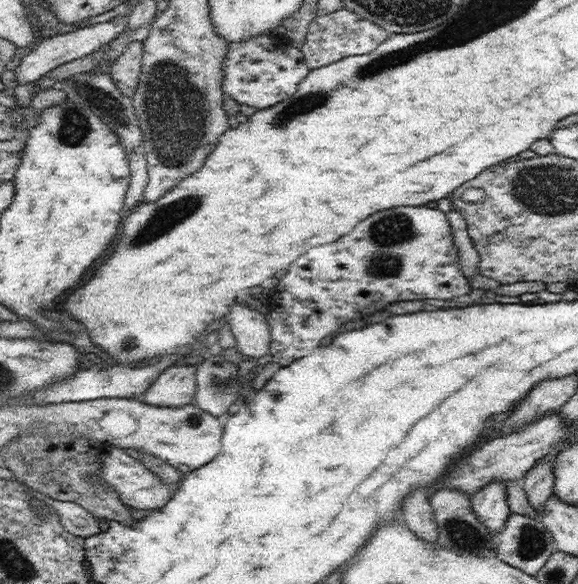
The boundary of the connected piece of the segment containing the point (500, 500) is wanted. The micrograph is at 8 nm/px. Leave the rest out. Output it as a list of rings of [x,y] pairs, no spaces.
[[[490,482],[471,496],[473,512],[489,532],[498,537],[511,514],[507,500],[507,482]]]

